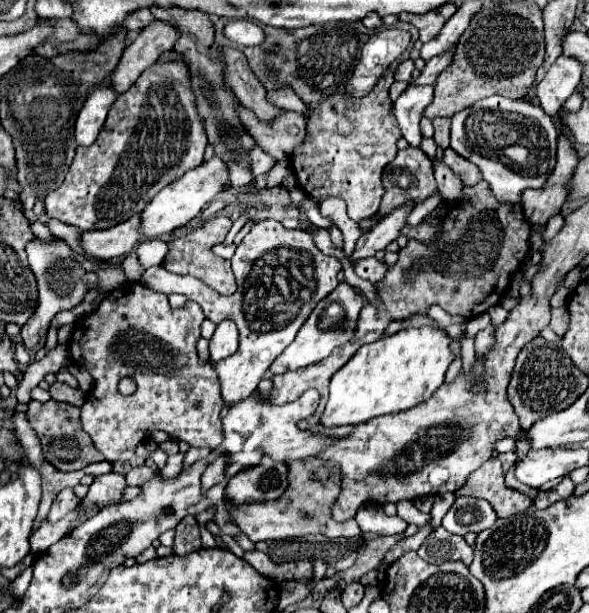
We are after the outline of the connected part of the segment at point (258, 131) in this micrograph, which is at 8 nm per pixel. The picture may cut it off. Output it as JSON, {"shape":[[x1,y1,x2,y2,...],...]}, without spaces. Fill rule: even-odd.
{"shape":[[237,102,237,114,241,126,255,138,269,156,279,160,289,160,293,148,305,138,305,116,297,112,283,112,275,122,259,122,241,102]]}

